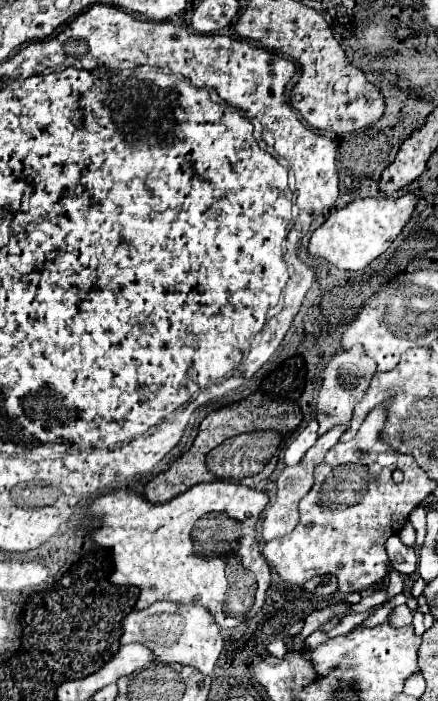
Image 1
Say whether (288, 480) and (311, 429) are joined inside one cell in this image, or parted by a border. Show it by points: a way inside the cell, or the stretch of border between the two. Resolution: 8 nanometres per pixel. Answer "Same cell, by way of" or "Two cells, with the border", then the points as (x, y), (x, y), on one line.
Two cells, with the border (287, 465), (296, 465), (298, 463), (298, 460), (301, 460), (304, 457), (304, 454), (317, 442), (318, 439)

